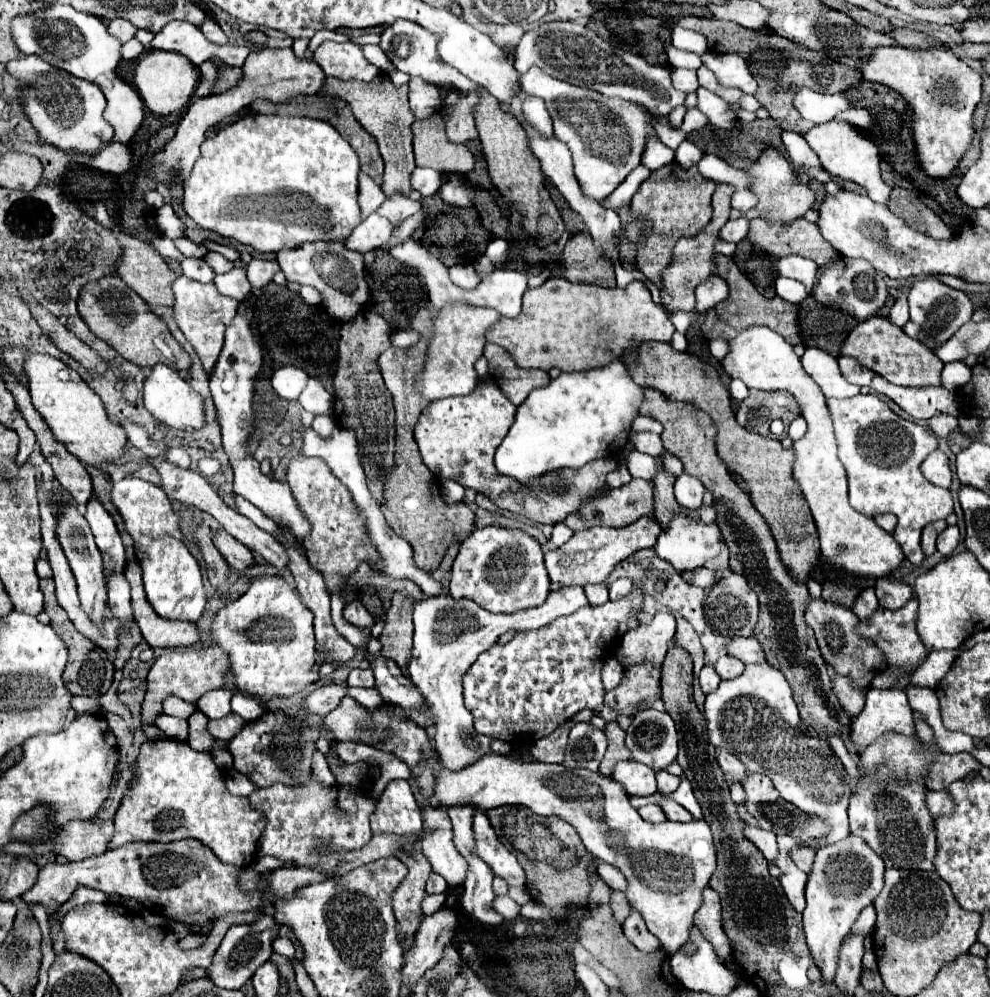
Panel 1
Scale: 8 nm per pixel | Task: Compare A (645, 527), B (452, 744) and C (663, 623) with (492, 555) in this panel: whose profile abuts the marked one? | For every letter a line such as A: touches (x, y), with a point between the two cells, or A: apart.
A: touches (546, 570)
B: touches (497, 612)
C: apart

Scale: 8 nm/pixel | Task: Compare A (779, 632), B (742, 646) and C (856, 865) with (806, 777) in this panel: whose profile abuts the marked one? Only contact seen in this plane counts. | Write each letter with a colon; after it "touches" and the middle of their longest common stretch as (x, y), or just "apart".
A: touches (796, 704)
B: touches (758, 663)
C: touches (832, 842)

